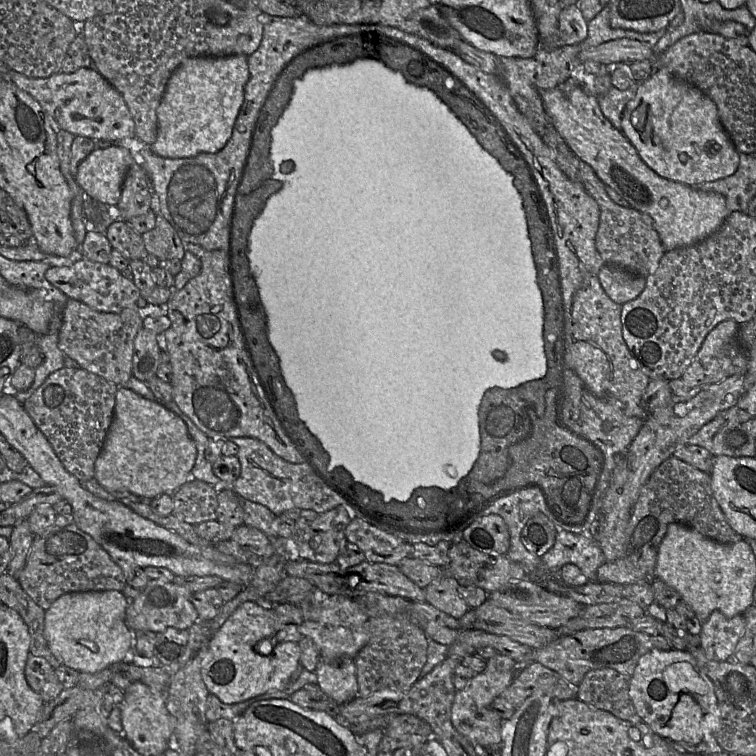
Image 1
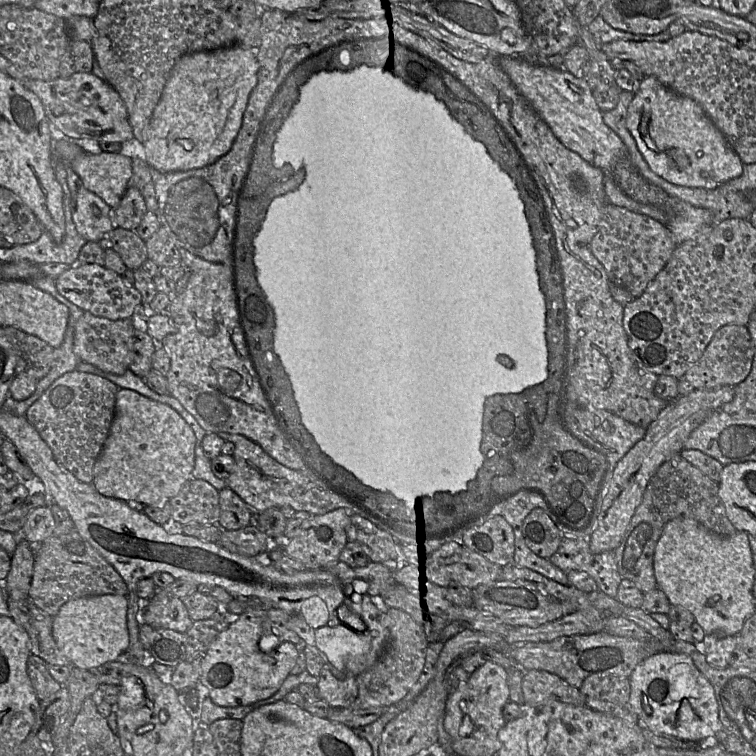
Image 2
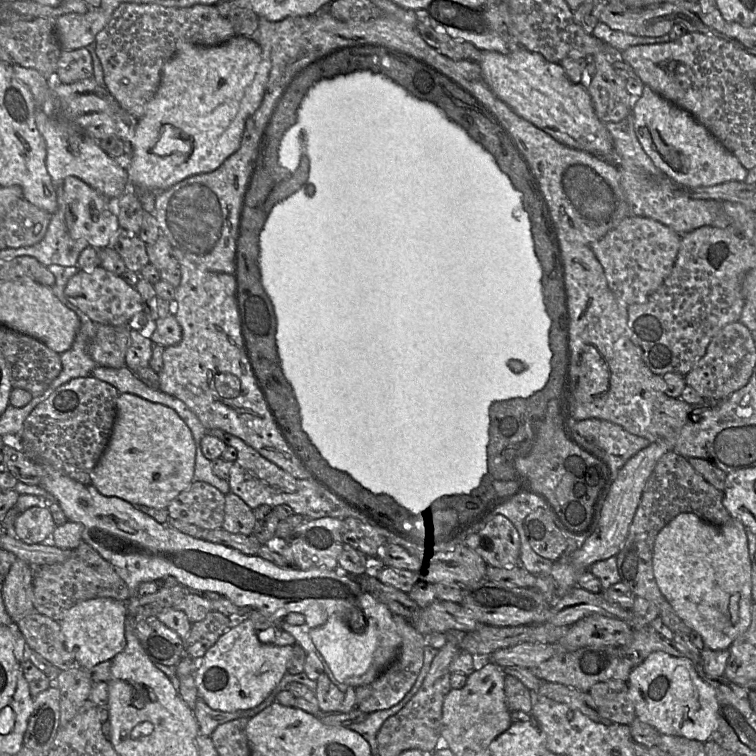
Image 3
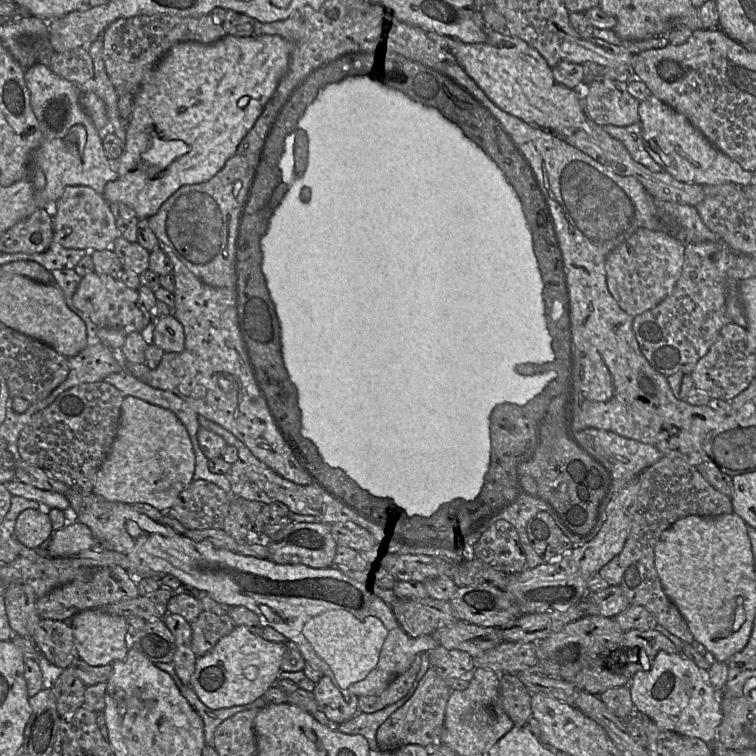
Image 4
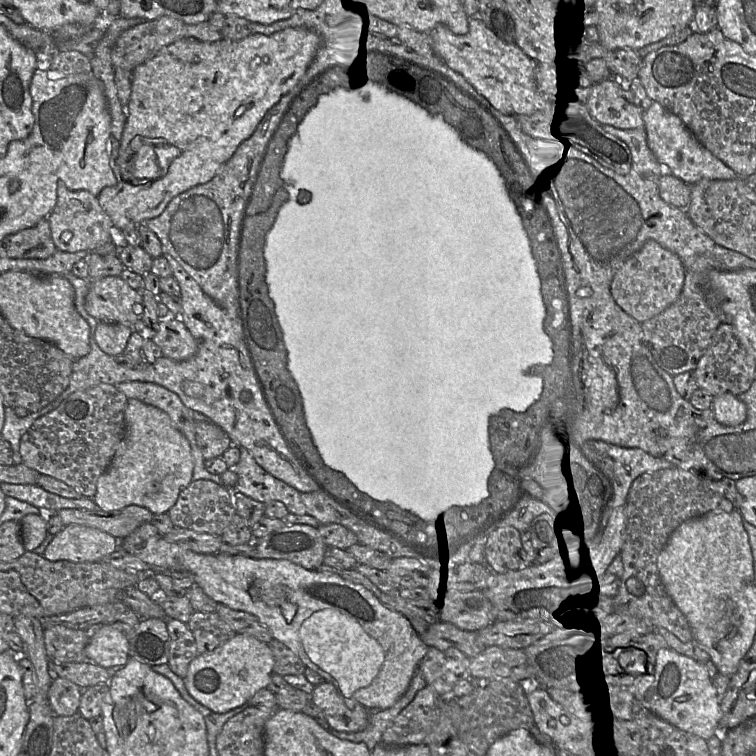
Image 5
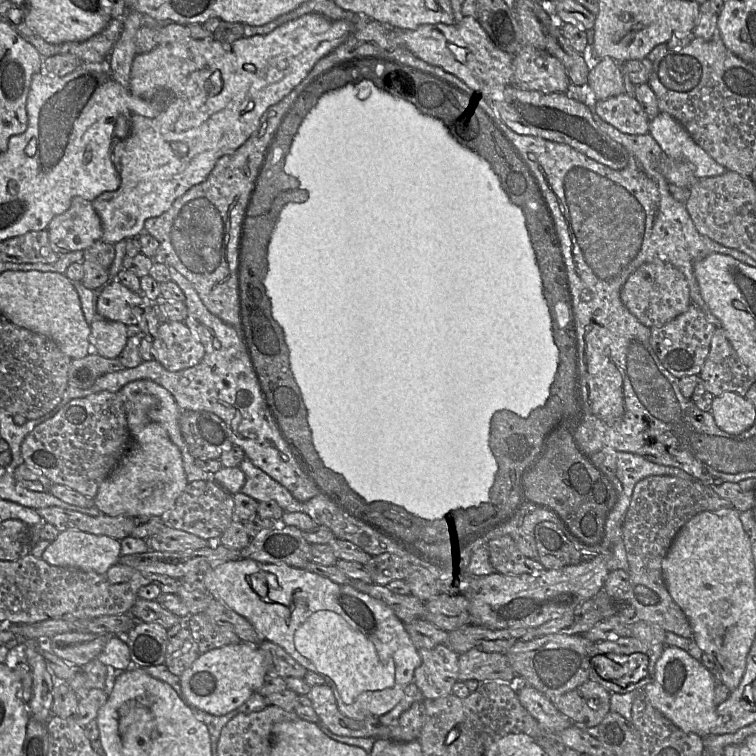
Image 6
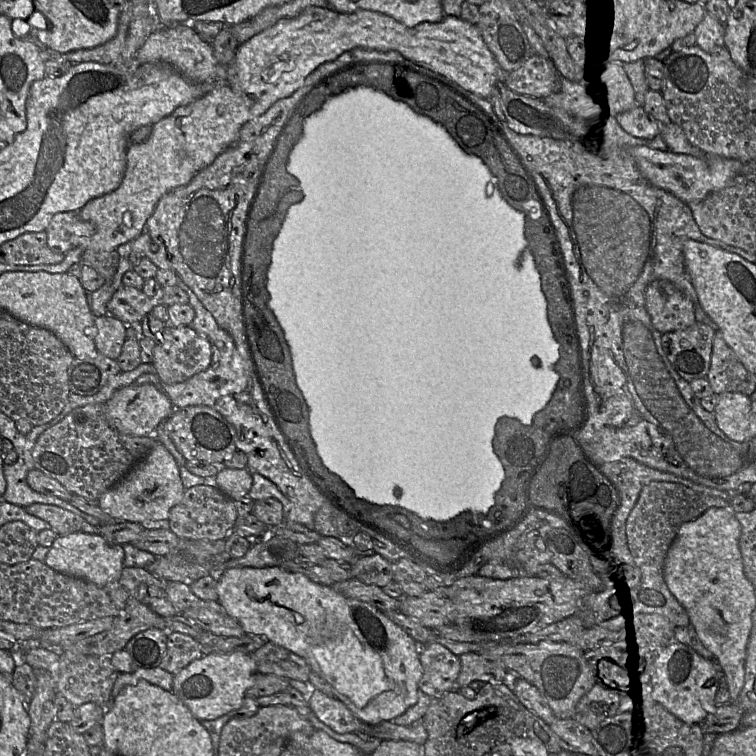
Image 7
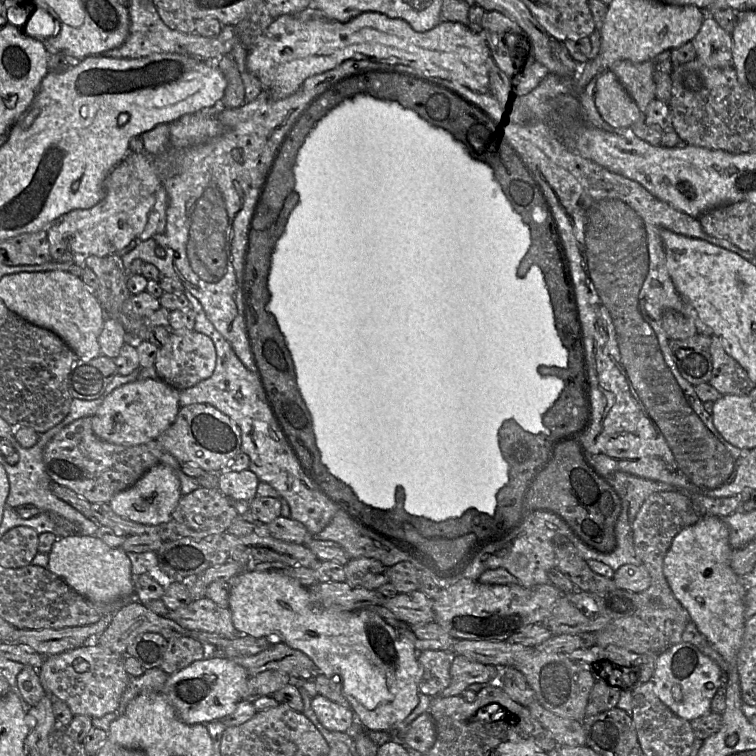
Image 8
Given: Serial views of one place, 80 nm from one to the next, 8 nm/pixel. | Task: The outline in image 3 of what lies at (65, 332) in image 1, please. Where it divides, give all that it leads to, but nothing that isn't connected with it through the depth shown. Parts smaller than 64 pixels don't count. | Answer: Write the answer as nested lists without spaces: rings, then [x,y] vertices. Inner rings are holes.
[[[96,324],[96,335],[88,344],[88,354],[98,366],[115,369],[126,366],[130,330],[128,324]]]

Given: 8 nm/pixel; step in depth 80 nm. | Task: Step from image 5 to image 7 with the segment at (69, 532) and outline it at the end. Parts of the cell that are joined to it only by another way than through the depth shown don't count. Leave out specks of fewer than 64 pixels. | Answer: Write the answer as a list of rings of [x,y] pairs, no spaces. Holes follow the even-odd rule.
[[[76,532],[59,535],[50,547],[45,563],[60,573],[87,580],[97,586],[106,586],[117,581],[122,574],[124,549],[122,545],[109,543],[100,534]]]

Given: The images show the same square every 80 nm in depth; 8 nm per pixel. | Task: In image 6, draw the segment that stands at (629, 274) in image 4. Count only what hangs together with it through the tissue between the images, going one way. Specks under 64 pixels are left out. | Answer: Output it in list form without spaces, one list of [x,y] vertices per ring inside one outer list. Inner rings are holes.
[[[662,261],[642,264],[623,285],[620,298],[629,312],[648,328],[660,327],[686,312],[691,305],[689,286],[684,275]]]

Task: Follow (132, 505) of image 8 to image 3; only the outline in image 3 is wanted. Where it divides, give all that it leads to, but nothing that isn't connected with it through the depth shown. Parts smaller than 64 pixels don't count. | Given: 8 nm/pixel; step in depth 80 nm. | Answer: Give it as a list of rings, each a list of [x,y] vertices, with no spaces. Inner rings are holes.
[[[121,393],[108,445],[92,472],[92,485],[102,495],[121,498],[134,506],[165,509],[193,481],[195,458],[192,432],[174,409]]]

